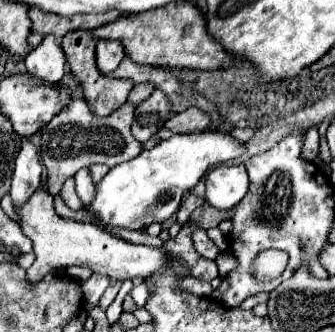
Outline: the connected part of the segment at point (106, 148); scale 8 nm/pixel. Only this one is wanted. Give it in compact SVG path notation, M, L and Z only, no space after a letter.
M82 97L72 99L44 129L42 129L42 147L40 159L48 169L48 193L56 195L66 181L66 173L76 173L82 167L104 163L114 167L116 163L124 163L134 159L142 153L142 143L138 143L132 133L130 125L134 121L134 107L130 103L116 109L112 115L100 119L88 111L88 103Z

